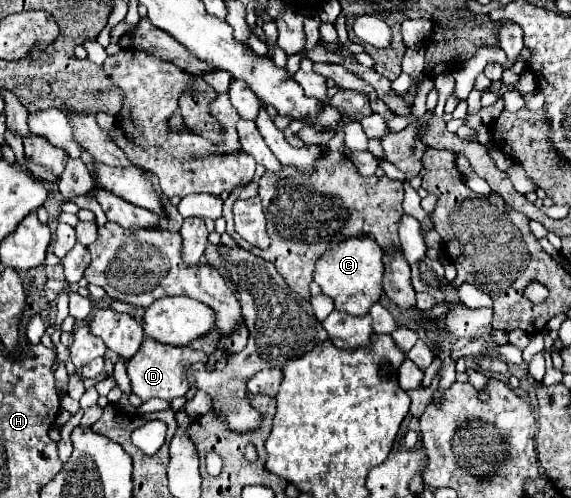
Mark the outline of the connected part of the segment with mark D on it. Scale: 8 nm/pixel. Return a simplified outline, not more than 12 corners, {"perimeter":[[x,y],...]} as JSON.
{"perimeter":[[146,338],[126,368],[132,392],[174,400],[204,352]]}

